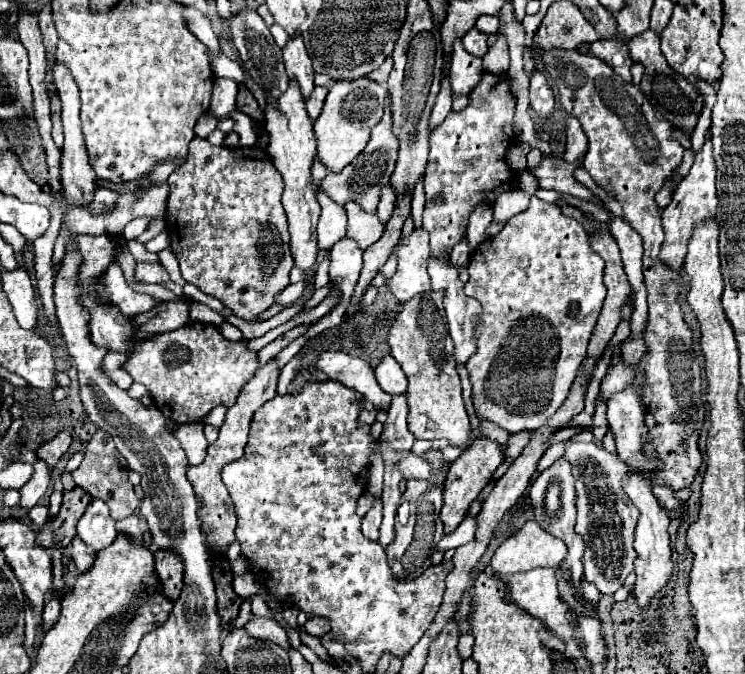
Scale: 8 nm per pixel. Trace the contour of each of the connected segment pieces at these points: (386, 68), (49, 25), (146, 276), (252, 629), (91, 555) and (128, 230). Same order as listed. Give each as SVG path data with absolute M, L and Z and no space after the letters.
M387 56L385 62L373 74L369 74L369 78L379 82L379 84L385 84L389 80L389 72L391 72L391 56Z
M49 4L39 12L39 28L41 28L41 34L43 34L43 44L45 44L47 64L49 64L51 60L55 60L55 52L57 52L57 30L53 28L53 22L51 22Z
M141 262L141 264L137 264L135 280L145 282L145 284L165 284L165 286L169 286L169 290L175 296L183 296L183 288L169 278L167 270L159 262Z
M251 614L251 618L247 620L247 624L243 628L249 632L249 636L255 636L259 640L271 640L271 642L287 648L287 650L291 648L287 632L273 618L263 618L263 616Z
M79 536L73 538L73 542L71 542L69 548L71 548L71 556L73 556L73 562L75 562L77 570L85 572L93 564L93 560L95 560L95 550L89 548Z
M135 218L135 220L131 220L131 222L125 226L123 236L125 236L127 240L133 240L133 238L137 238L139 234L143 234L143 230L147 228L147 224L149 224L149 218Z

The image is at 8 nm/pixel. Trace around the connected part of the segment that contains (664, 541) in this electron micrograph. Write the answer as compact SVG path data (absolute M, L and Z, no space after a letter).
M627 470L627 480L625 480L623 488L629 494L629 498L633 500L633 504L641 512L639 522L637 522L637 530L635 530L635 552L637 552L635 574L637 574L637 580L635 580L633 594L637 596L639 606L647 606L651 596L655 596L669 582L671 572L673 572L671 546L669 546L669 534L667 534L669 518L665 514L665 508L661 508L661 502L653 494L653 488L651 488L649 480L641 474L641 470L637 470L637 472L635 470Z

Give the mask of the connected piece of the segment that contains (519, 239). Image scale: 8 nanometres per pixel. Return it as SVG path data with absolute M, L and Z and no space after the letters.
M537 196L531 198L531 204L525 212L513 216L507 226L497 234L497 236L491 236L487 238L475 252L473 252L473 258L469 262L469 282L465 284L465 294L473 296L481 308L483 308L483 314L481 314L481 320L479 320L479 326L477 326L477 352L467 360L467 372L469 372L469 378L471 378L471 384L473 384L473 394L471 394L471 400L473 400L473 406L475 406L475 414L479 420L487 420L487 422L493 422L501 428L505 428L507 432L521 432L521 430L537 430L541 428L543 424L547 424L547 420L561 408L561 404L565 402L567 394L569 394L569 388L575 380L575 374L577 374L577 368L581 366L581 356L585 356L587 352L587 344L589 344L589 338L593 334L593 328L595 328L595 322L597 322L597 316L603 308L603 300L605 300L605 284L603 284L603 260L601 256L597 256L597 252L591 250L589 246L589 240L587 240L587 234L583 230L583 224L577 222L575 218L569 218L561 212L561 206L559 204L549 204L549 202L543 202L539 200Z

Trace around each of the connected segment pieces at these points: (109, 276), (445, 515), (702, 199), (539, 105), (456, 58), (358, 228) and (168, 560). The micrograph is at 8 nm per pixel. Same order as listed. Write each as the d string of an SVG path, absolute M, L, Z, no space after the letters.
M117 262L111 264L111 268L105 272L105 290L103 294L99 296L101 302L105 304L115 304L119 306L121 314L125 316L137 316L137 314L143 314L147 312L149 308L157 306L159 300L147 296L147 294L139 294L139 292L133 292L125 278L123 278L123 270L119 268Z
M475 438L473 444L451 464L449 480L445 480L445 488L443 488L443 508L439 514L441 522L445 524L445 534L451 534L461 524L461 520L467 514L469 504L477 498L477 494L493 478L493 474L501 466L501 462L503 462L501 444L487 440L487 438Z
M707 130L705 134L705 144L703 148L695 154L695 162L689 170L689 174L679 182L671 204L663 210L663 230L665 230L665 240L661 244L661 262L673 270L679 272L681 264L685 260L687 252L687 242L693 230L693 220L705 220L705 216L715 216L717 208L717 194L715 194L715 164L711 156L711 132Z
M533 70L533 76L531 76L531 108L535 110L535 114L545 120L553 114L553 90L551 90L551 84L547 82L545 74L541 70Z
M461 38L453 40L451 48L451 90L459 96L467 96L483 72L483 64L481 58L465 52Z
M353 202L345 204L345 210L347 210L347 218L349 218L347 236L353 238L359 244L359 248L367 248L381 238L381 234L385 230L385 224L381 224L375 214L363 212Z
M157 550L155 568L157 568L157 574L161 576L161 582L165 584L165 594L173 596L173 600L177 600L177 596L183 588L183 570L185 570L179 554L169 552L169 550Z

